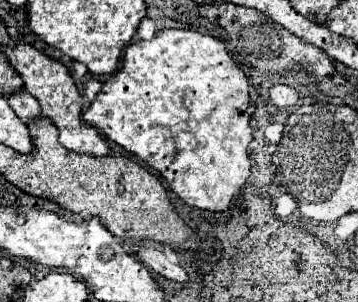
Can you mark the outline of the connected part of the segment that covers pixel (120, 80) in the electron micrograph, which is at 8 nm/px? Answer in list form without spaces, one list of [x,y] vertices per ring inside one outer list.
[[[164,29],[150,41],[136,41],[126,47],[122,69],[102,85],[84,113],[84,121],[160,171],[184,203],[206,211],[226,211],[250,175],[248,105],[248,79],[220,39],[194,29]]]

